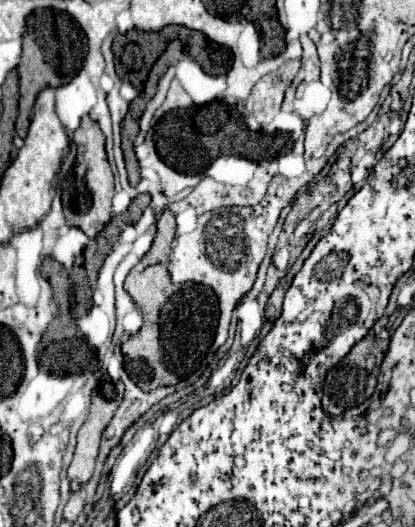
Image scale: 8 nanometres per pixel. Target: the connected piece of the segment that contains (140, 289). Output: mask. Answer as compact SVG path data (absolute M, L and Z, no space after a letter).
M164 210L164 214L158 220L158 232L156 232L156 238L152 242L152 248L146 252L142 262L130 270L130 274L124 282L124 290L138 304L140 312L144 312L144 308L160 308L160 304L168 304L168 296L172 296L172 292L176 292L176 284L170 282L170 276L166 270L168 254L170 254L170 242L174 240L174 230L176 230L174 214L170 210Z

